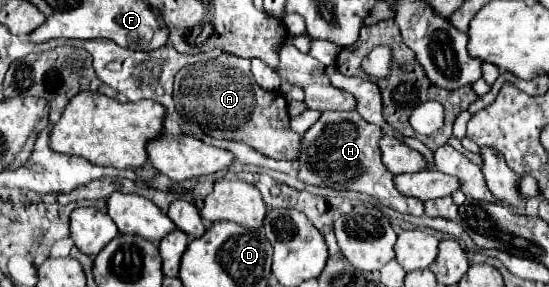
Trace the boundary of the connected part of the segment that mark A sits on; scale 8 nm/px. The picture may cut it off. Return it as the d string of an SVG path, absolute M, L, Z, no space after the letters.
M223 52L215 60L179 70L175 76L173 100L181 118L197 122L201 130L213 138L245 142L275 160L295 160L299 154L301 136L289 126L287 100L281 92L269 92L257 86L247 58Z

